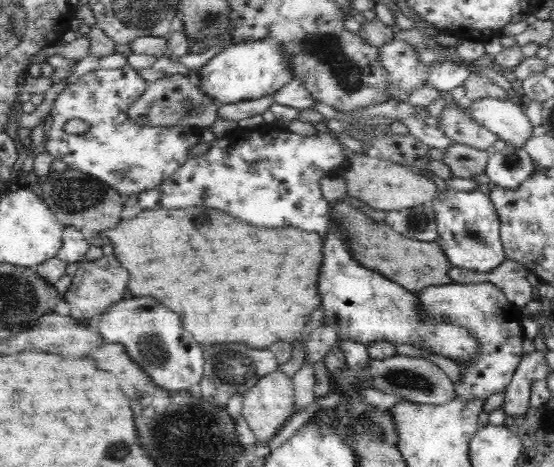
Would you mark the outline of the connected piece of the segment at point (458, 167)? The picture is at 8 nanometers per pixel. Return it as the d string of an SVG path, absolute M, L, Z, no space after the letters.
M453 143L444 150L444 158L441 160L450 167L454 177L473 178L485 170L489 150L480 150L467 144Z

